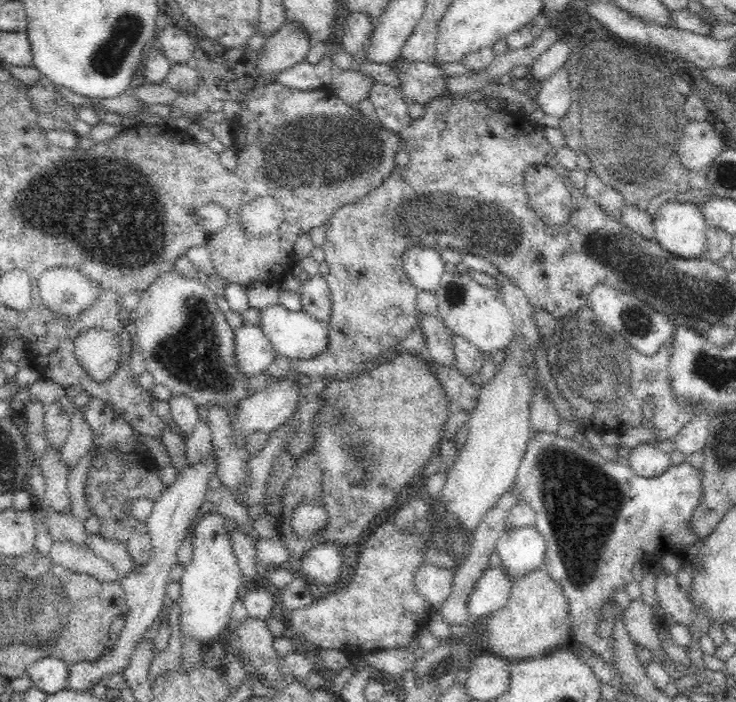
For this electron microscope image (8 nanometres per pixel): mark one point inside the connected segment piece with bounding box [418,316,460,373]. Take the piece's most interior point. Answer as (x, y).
(441, 352)

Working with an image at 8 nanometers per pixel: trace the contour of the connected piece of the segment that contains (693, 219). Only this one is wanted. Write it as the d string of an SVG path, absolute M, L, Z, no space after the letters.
M667 203L653 216L655 240L672 255L701 259L707 250L707 221L691 203Z

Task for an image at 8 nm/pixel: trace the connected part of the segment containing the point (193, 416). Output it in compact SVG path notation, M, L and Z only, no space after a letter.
M172 395L167 403L167 421L177 428L182 438L190 436L200 420L194 401L188 396Z

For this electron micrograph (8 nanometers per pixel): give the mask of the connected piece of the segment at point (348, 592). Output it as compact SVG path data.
M393 521L382 523L378 528L364 539L361 555L359 556L355 571L349 571L345 580L340 584L339 592L330 593L323 599L314 599L310 608L284 613L281 620L286 626L286 633L295 644L295 651L308 646L316 650L340 650L348 657L360 657L363 652L389 649L392 647L408 647L417 633L424 628L432 606L422 598L413 585L417 568L423 561L420 537L414 532L405 534L393 527Z

